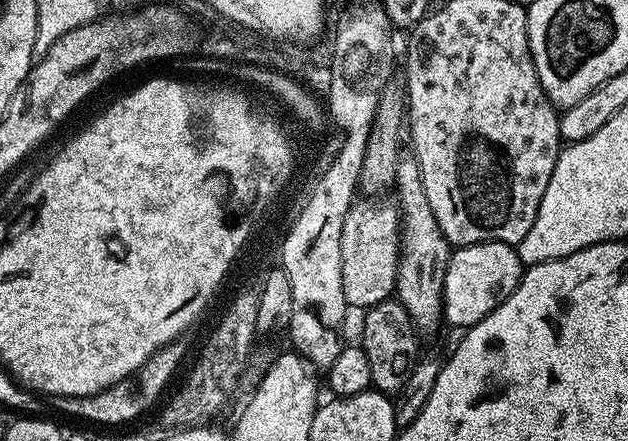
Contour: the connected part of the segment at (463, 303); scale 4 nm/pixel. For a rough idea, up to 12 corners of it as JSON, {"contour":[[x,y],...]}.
{"contour":[[465,244],[444,265],[442,316],[471,326],[492,311],[517,249]]}

